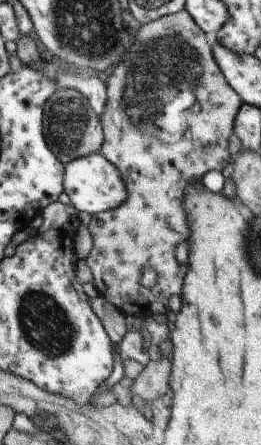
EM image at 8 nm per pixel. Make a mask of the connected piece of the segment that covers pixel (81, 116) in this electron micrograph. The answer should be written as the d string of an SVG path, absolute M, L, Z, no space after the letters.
M58 88L50 95L42 118L46 143L64 166L71 160L98 152L104 143L101 119L92 109L88 98L75 89Z

